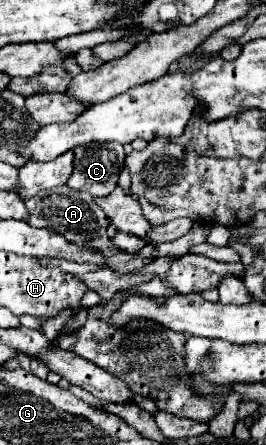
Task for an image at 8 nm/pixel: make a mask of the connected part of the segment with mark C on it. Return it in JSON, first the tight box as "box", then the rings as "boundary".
{"box":[68,142,124,198],"boundary":[[[92,142],[74,150],[74,172],[68,186],[90,192],[94,198],[108,196],[124,168],[124,148],[118,142]]]}

